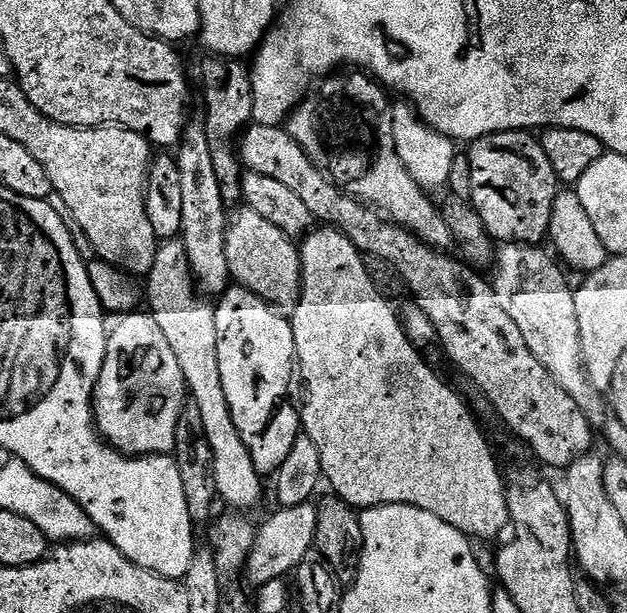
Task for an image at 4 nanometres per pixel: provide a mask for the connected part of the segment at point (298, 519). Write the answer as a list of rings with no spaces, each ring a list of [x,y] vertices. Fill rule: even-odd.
[[[313,502],[301,503],[295,507],[283,506],[282,511],[267,517],[257,528],[254,535],[252,553],[248,553],[248,561],[244,572],[245,582],[250,582],[254,589],[263,587],[265,583],[282,581],[286,574],[297,572],[300,561],[308,552],[315,550],[314,538],[318,524],[318,508]]]

